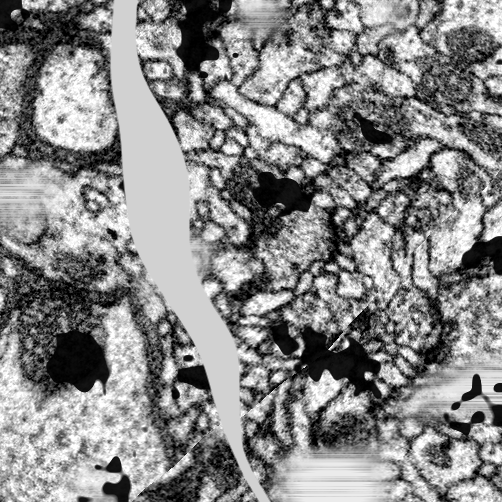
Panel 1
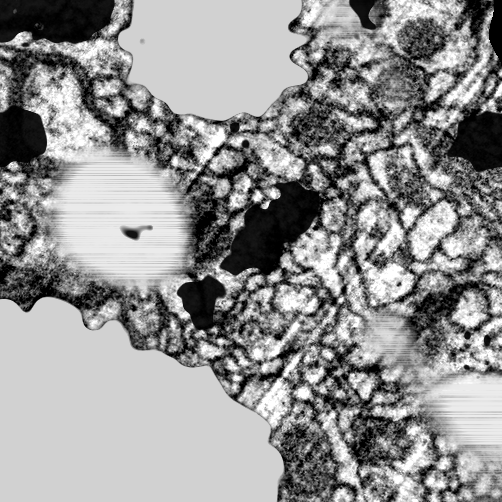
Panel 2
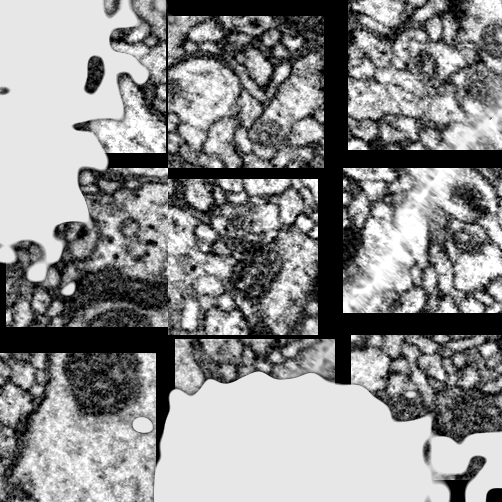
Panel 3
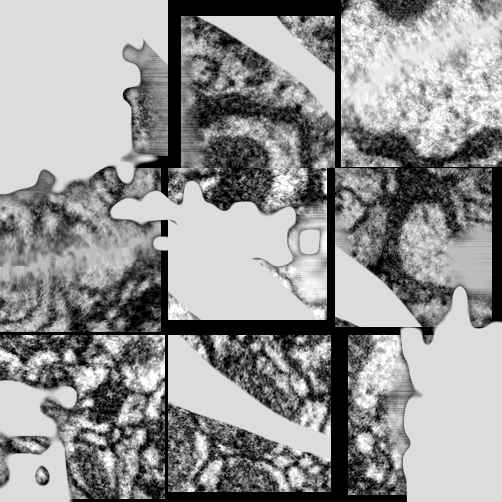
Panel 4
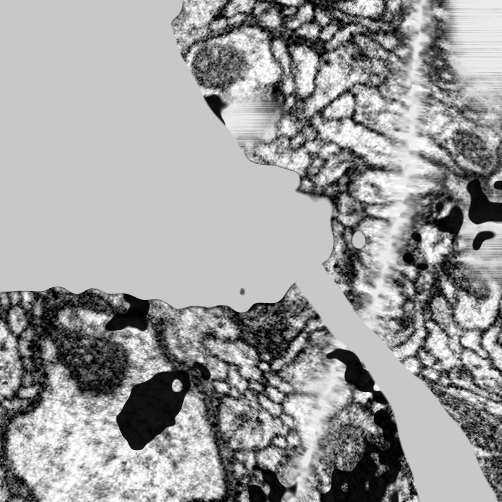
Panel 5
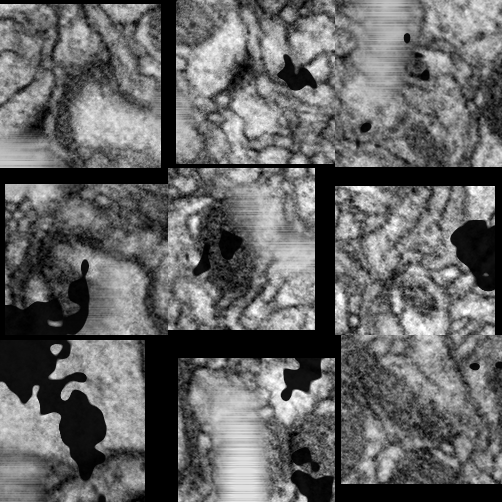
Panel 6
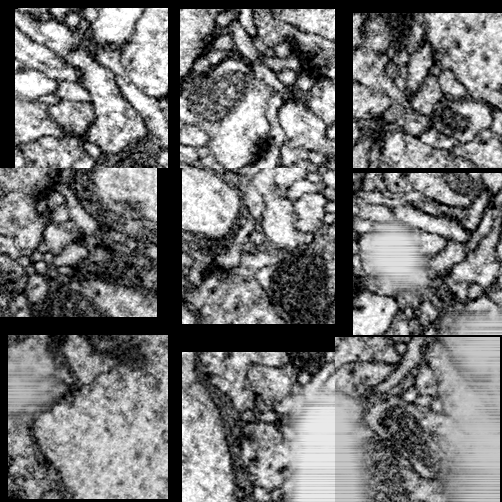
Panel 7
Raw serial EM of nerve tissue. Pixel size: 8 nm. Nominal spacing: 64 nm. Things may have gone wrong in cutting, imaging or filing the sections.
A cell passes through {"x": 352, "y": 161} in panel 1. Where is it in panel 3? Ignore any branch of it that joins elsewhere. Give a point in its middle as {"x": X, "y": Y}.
{"x": 407, "y": 182}

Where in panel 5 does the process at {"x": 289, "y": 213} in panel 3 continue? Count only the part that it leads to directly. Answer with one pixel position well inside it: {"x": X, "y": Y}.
{"x": 335, "y": 167}

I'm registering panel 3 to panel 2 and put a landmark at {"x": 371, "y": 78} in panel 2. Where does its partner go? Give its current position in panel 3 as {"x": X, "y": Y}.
{"x": 451, "y": 80}

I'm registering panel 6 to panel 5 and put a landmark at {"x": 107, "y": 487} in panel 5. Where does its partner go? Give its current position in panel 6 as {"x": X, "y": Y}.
{"x": 41, "y": 431}

